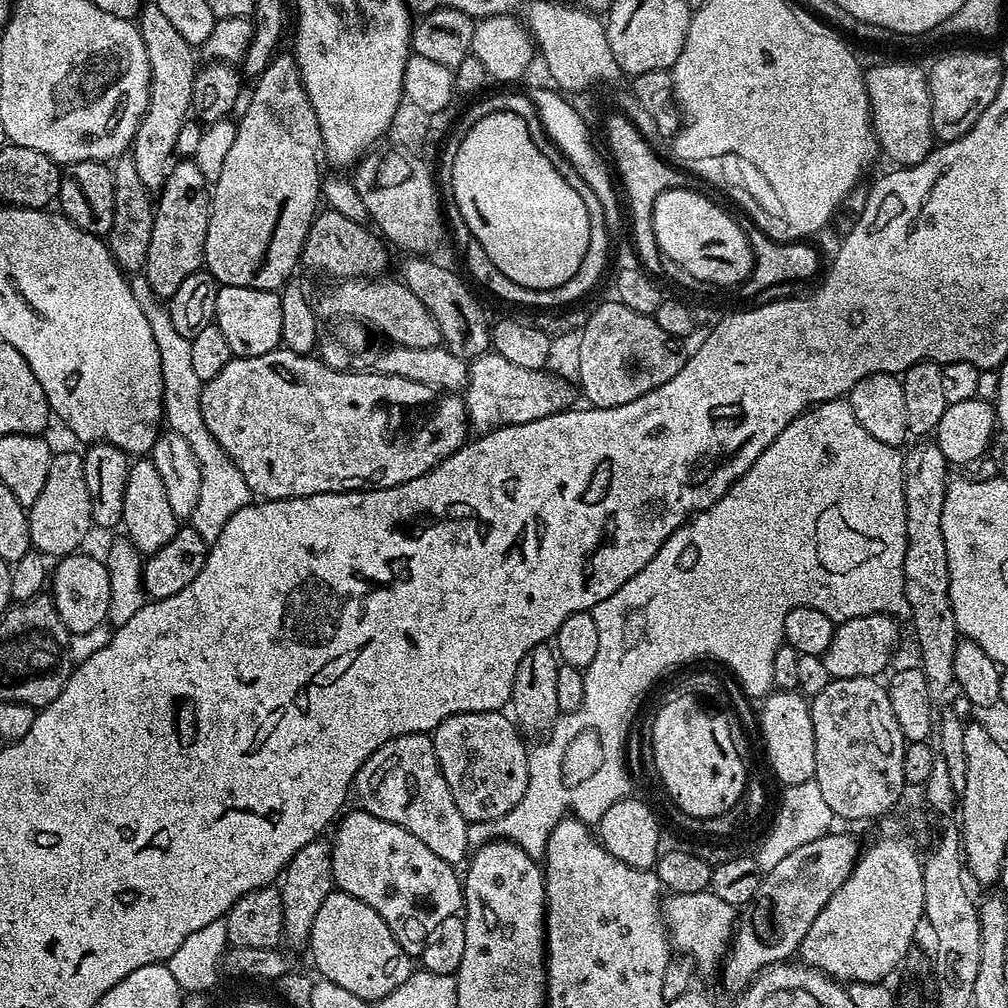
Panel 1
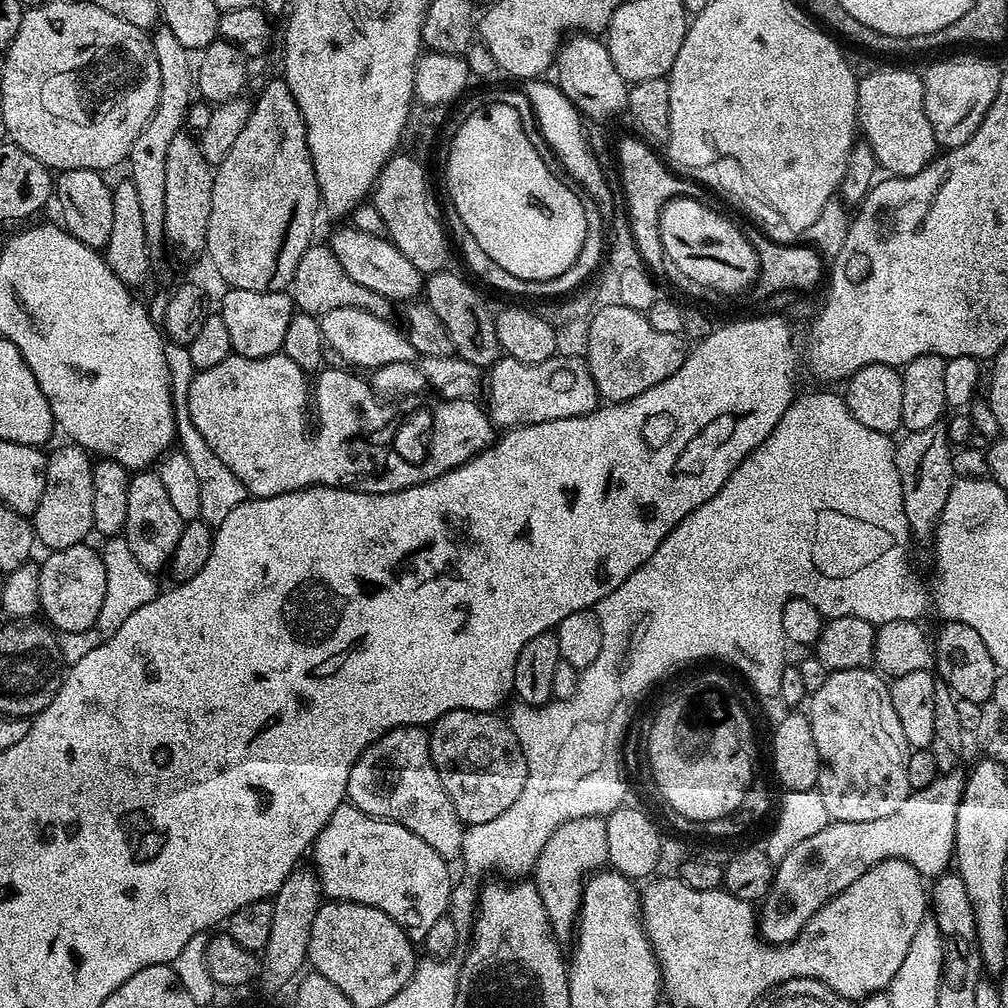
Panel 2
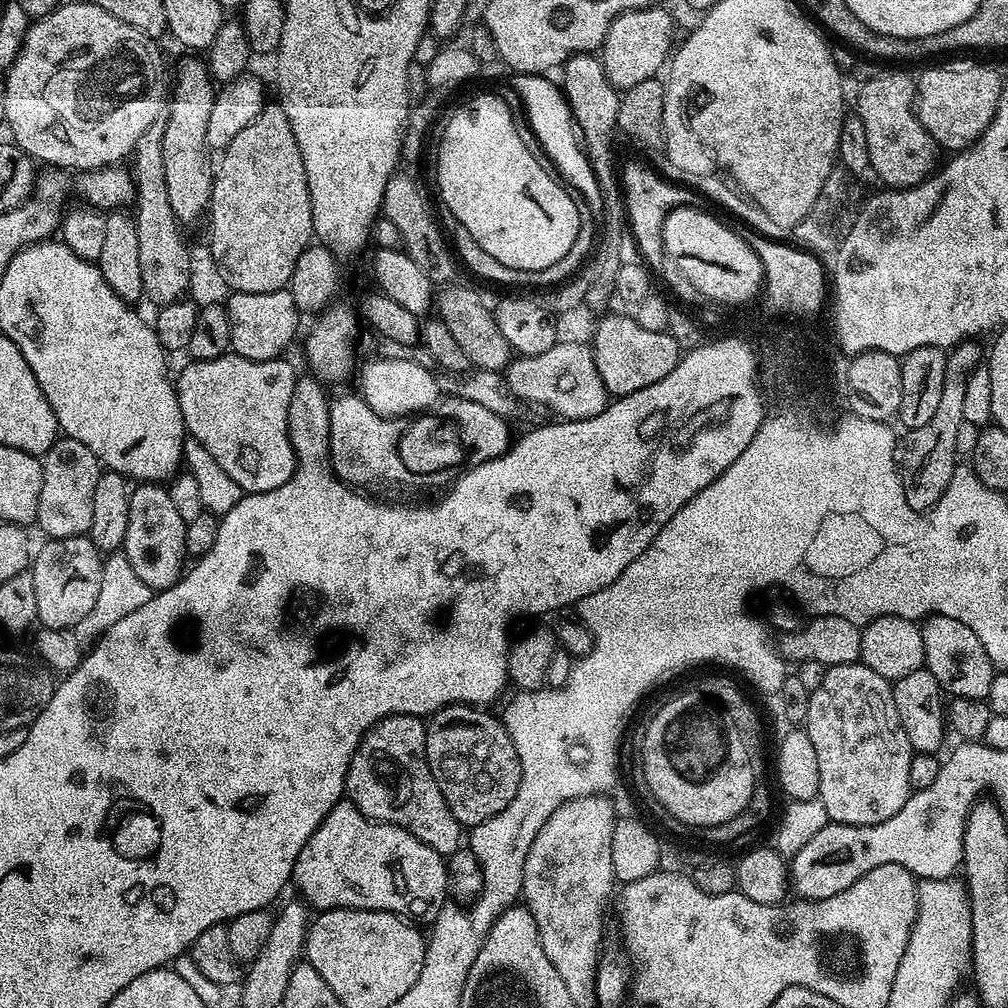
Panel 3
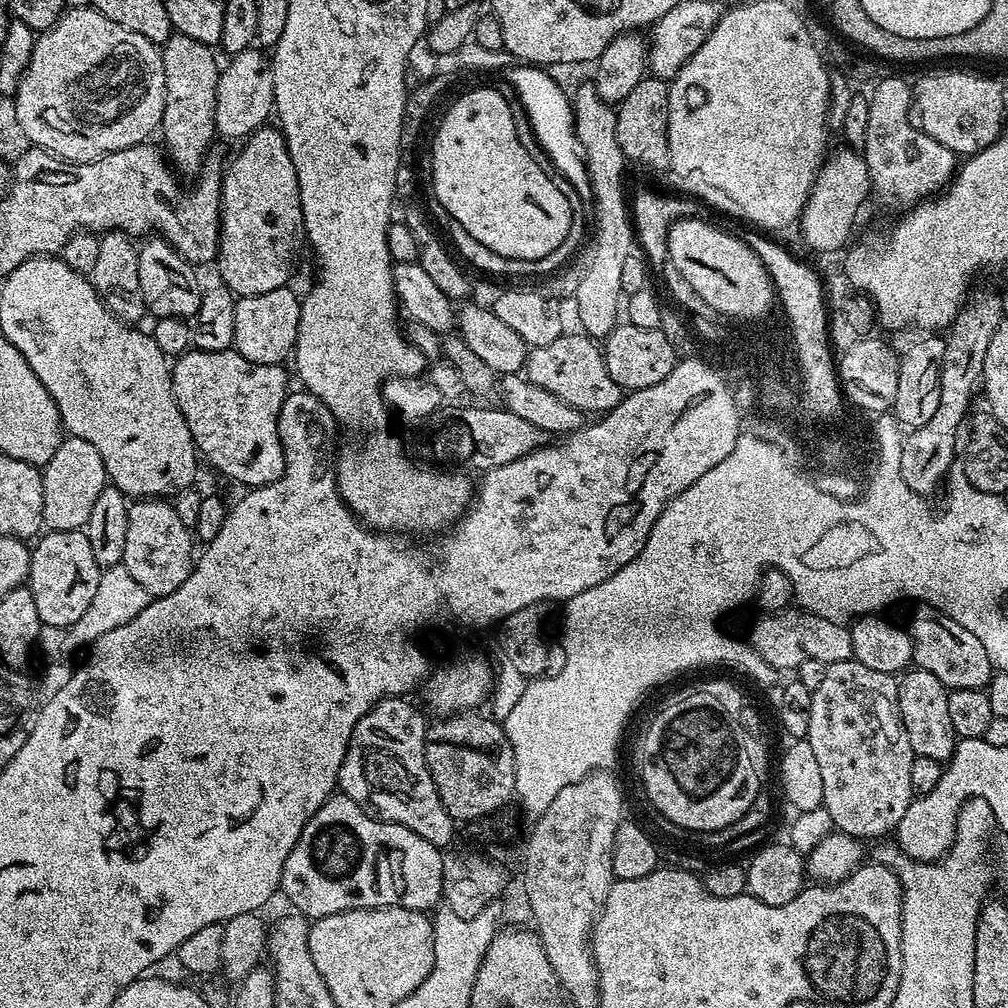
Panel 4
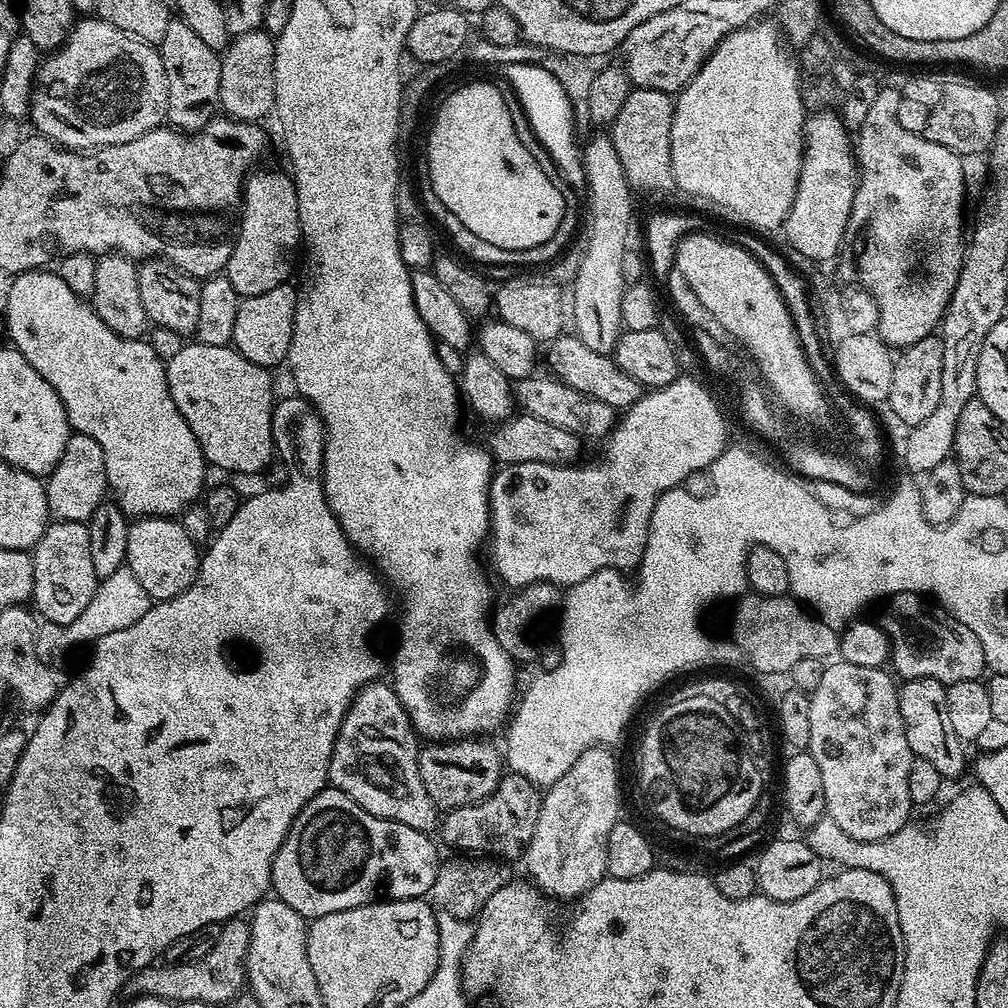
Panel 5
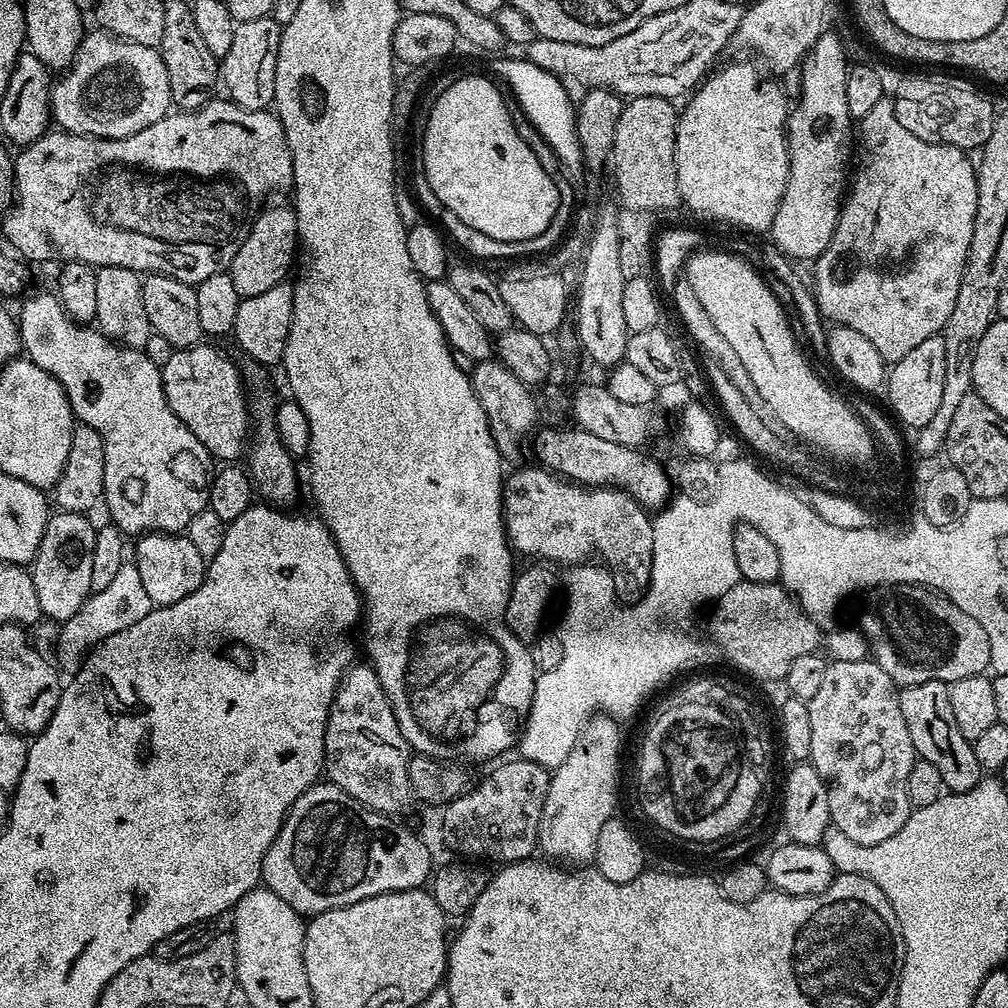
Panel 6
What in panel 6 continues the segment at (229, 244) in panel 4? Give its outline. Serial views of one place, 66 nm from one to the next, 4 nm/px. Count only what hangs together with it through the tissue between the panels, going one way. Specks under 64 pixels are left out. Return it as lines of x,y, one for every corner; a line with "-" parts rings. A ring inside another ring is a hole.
268,206
261,211
252,223
246,242
234,254
230,275
234,282
234,290
243,298
254,294
263,294
265,290
285,283
293,271
292,259
298,256
298,237
296,234
295,207
272,208

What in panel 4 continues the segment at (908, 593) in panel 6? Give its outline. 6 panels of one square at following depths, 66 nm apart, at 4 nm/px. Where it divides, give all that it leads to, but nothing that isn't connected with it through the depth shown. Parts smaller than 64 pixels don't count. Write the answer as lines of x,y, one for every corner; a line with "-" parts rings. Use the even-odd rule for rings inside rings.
916,606
912,612
912,621
906,624
909,637
913,642
913,656
911,663
915,667
926,670
938,678
944,687
951,690
987,689
994,671
990,658
986,658
986,649
982,642
966,630
966,626
958,626
954,618
936,608

